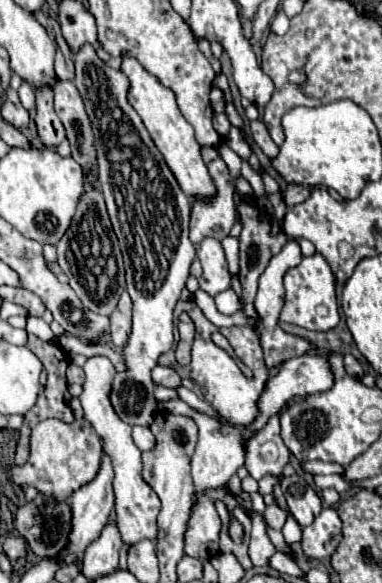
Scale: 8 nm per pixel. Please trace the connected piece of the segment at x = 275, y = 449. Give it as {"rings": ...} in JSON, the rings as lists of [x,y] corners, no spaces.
{"rings":[[[276,415],[276,419],[270,419],[268,427],[248,443],[246,469],[254,479],[262,479],[268,473],[282,477],[282,467],[288,463],[288,457],[290,451],[280,439],[280,423]]]}

